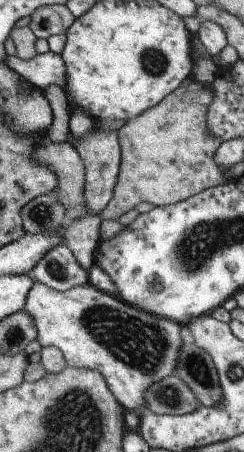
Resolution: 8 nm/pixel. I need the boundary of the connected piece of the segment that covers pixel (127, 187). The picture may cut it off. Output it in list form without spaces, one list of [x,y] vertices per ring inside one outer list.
[[[191,76],[177,91],[167,95],[163,102],[142,112],[119,129],[122,168],[118,183],[109,204],[95,216],[103,221],[119,220],[123,214],[127,214],[128,210],[133,210],[143,202],[156,206],[172,205],[227,181],[227,179],[223,180],[223,171],[227,167],[218,165],[214,159],[215,152],[223,140],[214,137],[208,130],[207,111],[213,97],[212,84],[201,84]]]

